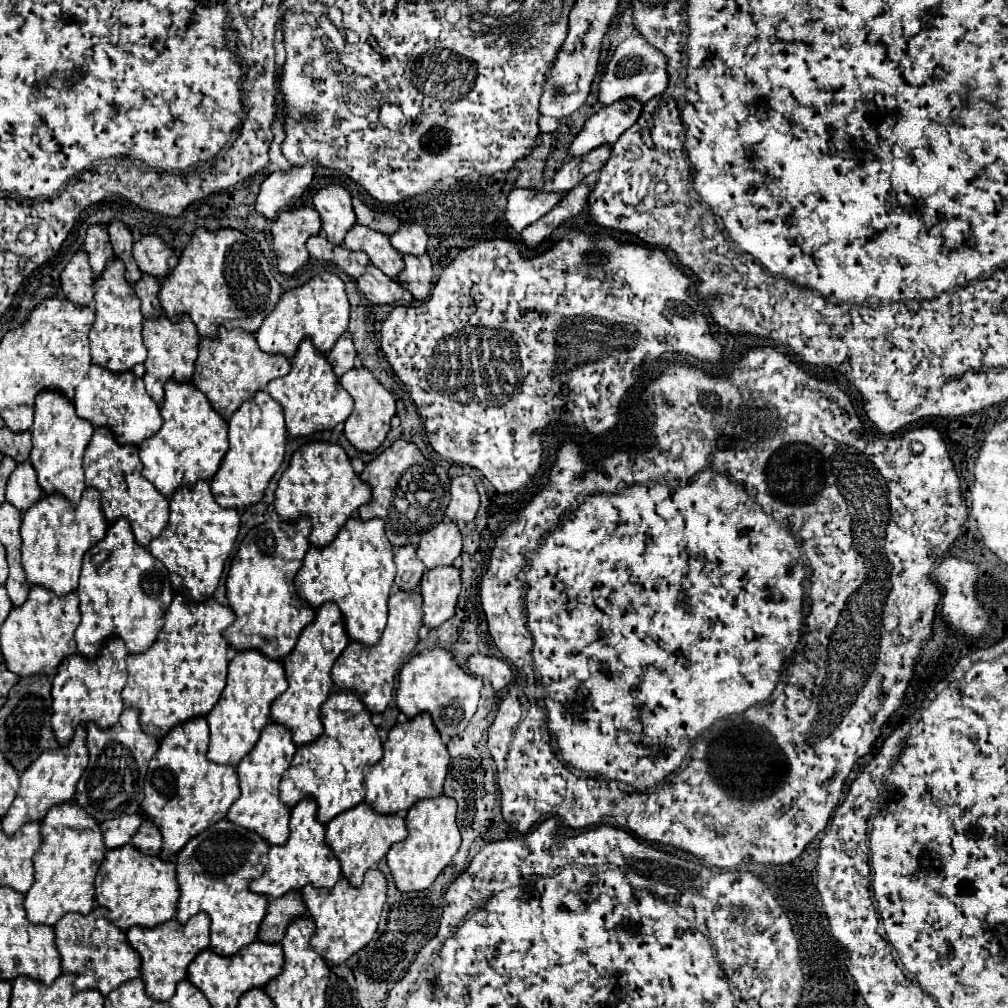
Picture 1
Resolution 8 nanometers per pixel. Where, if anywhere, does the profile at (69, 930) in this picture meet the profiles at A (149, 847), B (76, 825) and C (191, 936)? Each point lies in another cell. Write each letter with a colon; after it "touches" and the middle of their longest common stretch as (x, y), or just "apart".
A: apart
B: touches (74, 912)
C: touches (135, 951)

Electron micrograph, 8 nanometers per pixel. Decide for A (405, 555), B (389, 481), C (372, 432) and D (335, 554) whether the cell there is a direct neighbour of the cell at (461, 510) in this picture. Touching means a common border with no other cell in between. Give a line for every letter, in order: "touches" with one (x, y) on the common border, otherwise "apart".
A: apart
B: touches (449, 498)
C: apart
D: apart

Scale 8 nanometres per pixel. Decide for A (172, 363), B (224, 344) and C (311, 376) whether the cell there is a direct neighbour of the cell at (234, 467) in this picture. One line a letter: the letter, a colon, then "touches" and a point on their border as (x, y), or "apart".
A: apart
B: touches (243, 402)
C: touches (280, 408)

